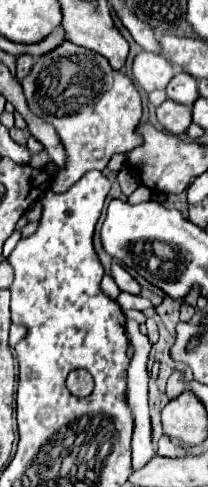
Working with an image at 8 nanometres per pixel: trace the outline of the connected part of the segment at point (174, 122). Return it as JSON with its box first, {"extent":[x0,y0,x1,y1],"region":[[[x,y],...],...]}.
{"extent":[157,100,191,134],"region":[[[165,100],[157,108],[157,120],[171,132],[171,134],[183,134],[187,132],[191,124],[191,108],[177,104],[173,100]]]}

